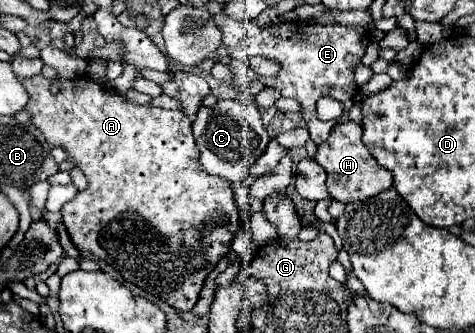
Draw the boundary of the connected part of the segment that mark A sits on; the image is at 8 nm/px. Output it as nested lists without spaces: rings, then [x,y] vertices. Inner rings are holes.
[[[82,74],[70,80],[64,78],[54,78],[48,80],[46,76],[32,76],[28,80],[20,80],[24,84],[24,88],[28,90],[28,104],[26,104],[26,112],[30,112],[30,122],[44,134],[44,138],[48,140],[48,144],[52,148],[64,148],[66,150],[66,158],[74,162],[76,168],[80,168],[84,172],[84,176],[88,178],[88,194],[76,194],[68,204],[64,204],[62,208],[62,222],[68,228],[68,234],[74,242],[74,246],[78,250],[86,250],[90,254],[94,254],[96,258],[104,260],[106,264],[114,266],[124,280],[136,284],[138,288],[142,288],[144,292],[150,292],[154,296],[158,296],[160,300],[164,300],[166,304],[170,304],[176,310],[192,310],[192,306],[198,300],[198,292],[202,290],[204,278],[210,274],[210,270],[218,264],[218,260],[222,256],[228,254],[230,244],[234,240],[234,236],[240,230],[240,214],[238,214],[238,206],[234,200],[234,190],[230,186],[228,180],[220,180],[220,176],[212,176],[208,172],[204,172],[204,168],[200,168],[200,152],[196,152],[196,140],[192,136],[192,122],[188,116],[184,116],[184,112],[180,110],[164,110],[164,108],[154,108],[154,106],[136,106],[132,102],[128,102],[124,96],[108,90],[104,84],[96,82],[94,78]],[[52,84],[58,84],[60,90],[56,94],[52,94]]]

